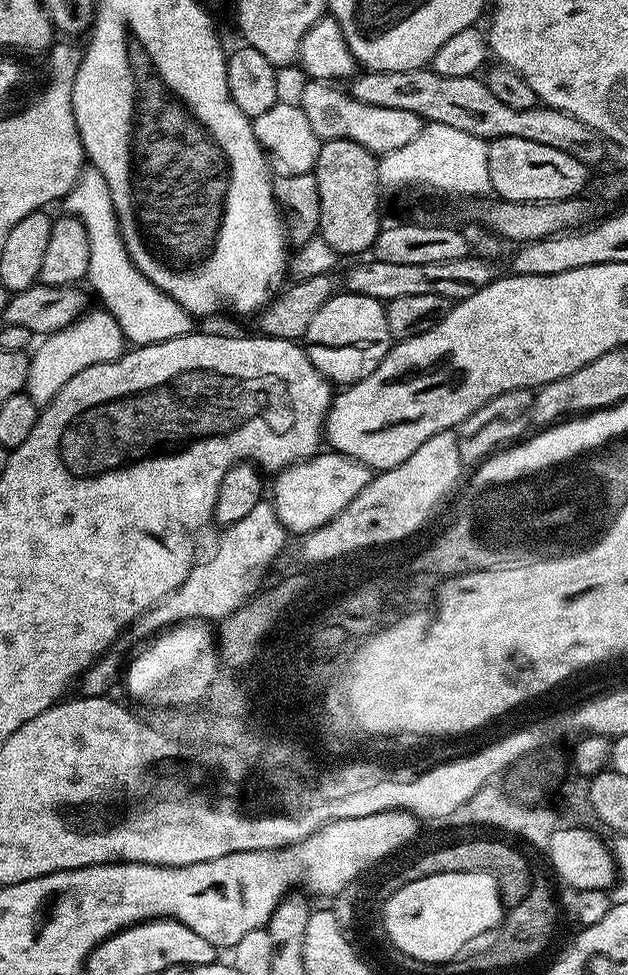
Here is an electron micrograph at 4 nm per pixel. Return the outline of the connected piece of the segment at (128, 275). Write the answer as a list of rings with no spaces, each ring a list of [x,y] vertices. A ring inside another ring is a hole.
[[[88,166],[81,171],[76,185],[64,195],[63,211],[76,216],[86,226],[86,238],[90,240],[90,266],[86,284],[96,291],[103,311],[109,312],[118,322],[125,341],[132,346],[157,344],[170,338],[185,336],[193,331],[194,318],[174,298],[167,296],[154,282],[147,280],[134,266],[118,226],[118,214],[114,214],[114,198],[110,198],[110,186],[97,168]]]

